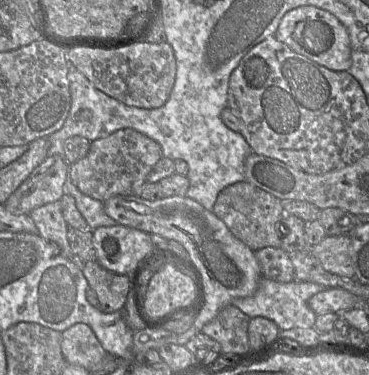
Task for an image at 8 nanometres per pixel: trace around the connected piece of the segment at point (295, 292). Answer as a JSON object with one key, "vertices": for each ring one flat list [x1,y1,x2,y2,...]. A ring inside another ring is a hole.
{"vertices":[[261,277,257,290,254,294,235,299,231,302,244,314,250,318,265,317,274,321,281,330,292,328,312,328,315,325,317,315,309,307,309,299,318,292,325,290,326,287,320,284,293,280,283,283]]}

